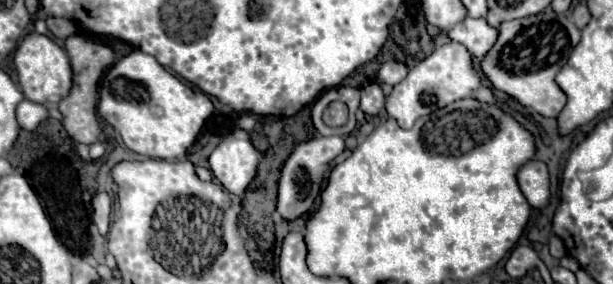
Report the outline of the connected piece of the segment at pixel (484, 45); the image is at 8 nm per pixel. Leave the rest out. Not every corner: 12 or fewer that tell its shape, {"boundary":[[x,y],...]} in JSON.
{"boundary":[[465,18],[447,34],[477,60],[497,42],[499,32]]}

